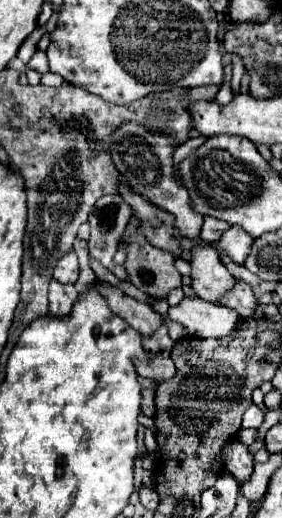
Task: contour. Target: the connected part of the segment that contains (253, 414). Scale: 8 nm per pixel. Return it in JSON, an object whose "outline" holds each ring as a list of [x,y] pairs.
{"outline":[[[250,405],[248,411],[244,413],[244,419],[242,419],[242,429],[254,429],[254,427],[260,427],[264,419],[264,413],[256,407],[256,405]]]}

